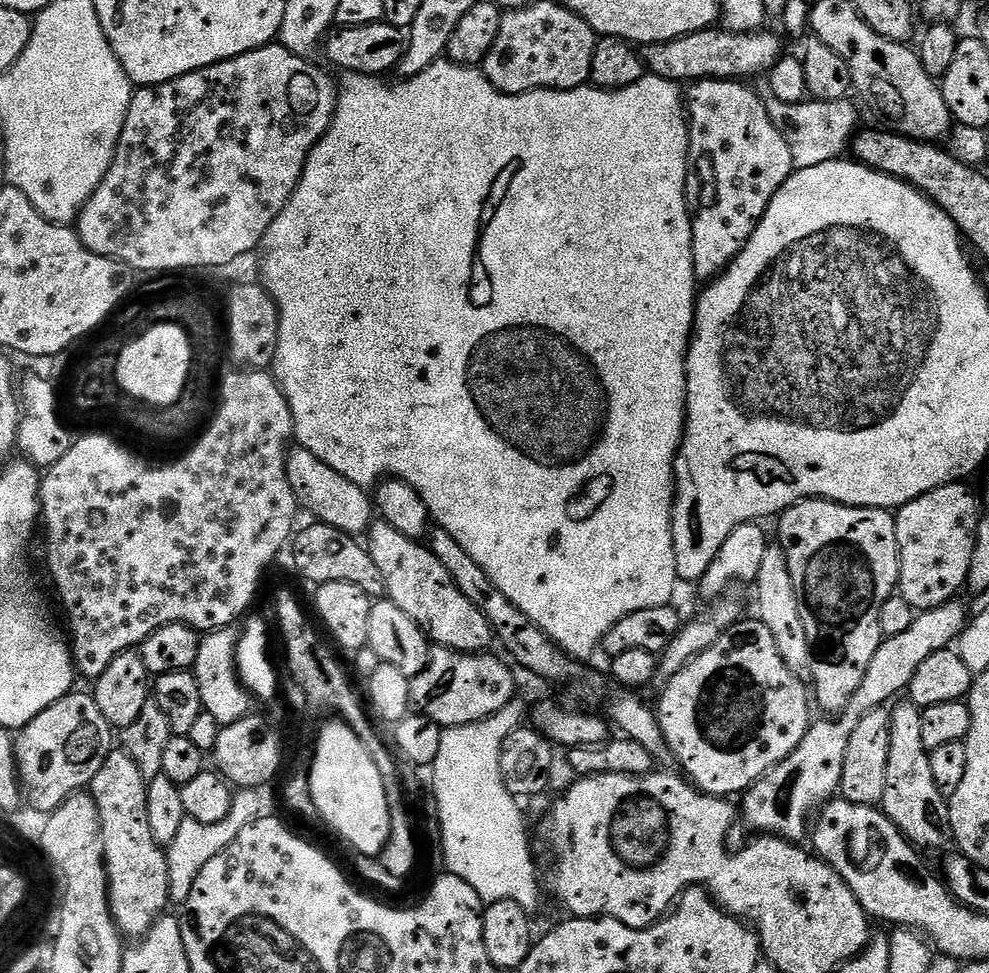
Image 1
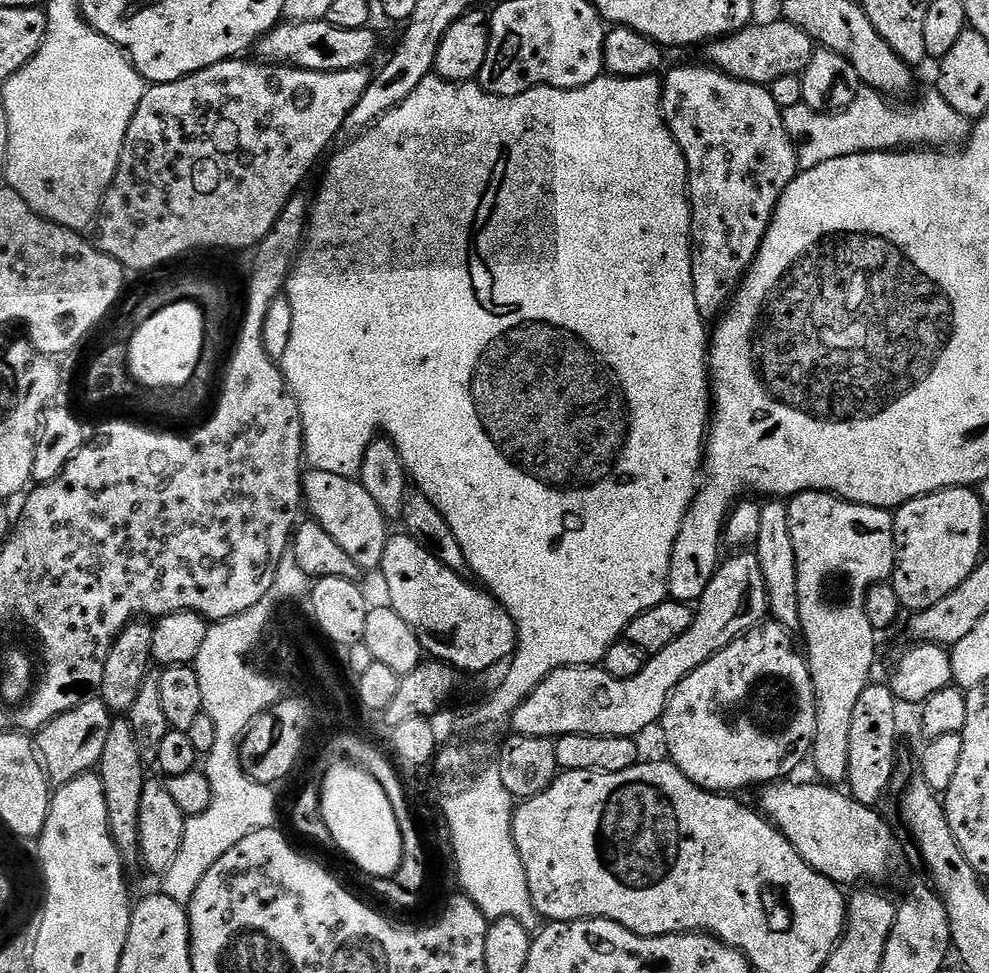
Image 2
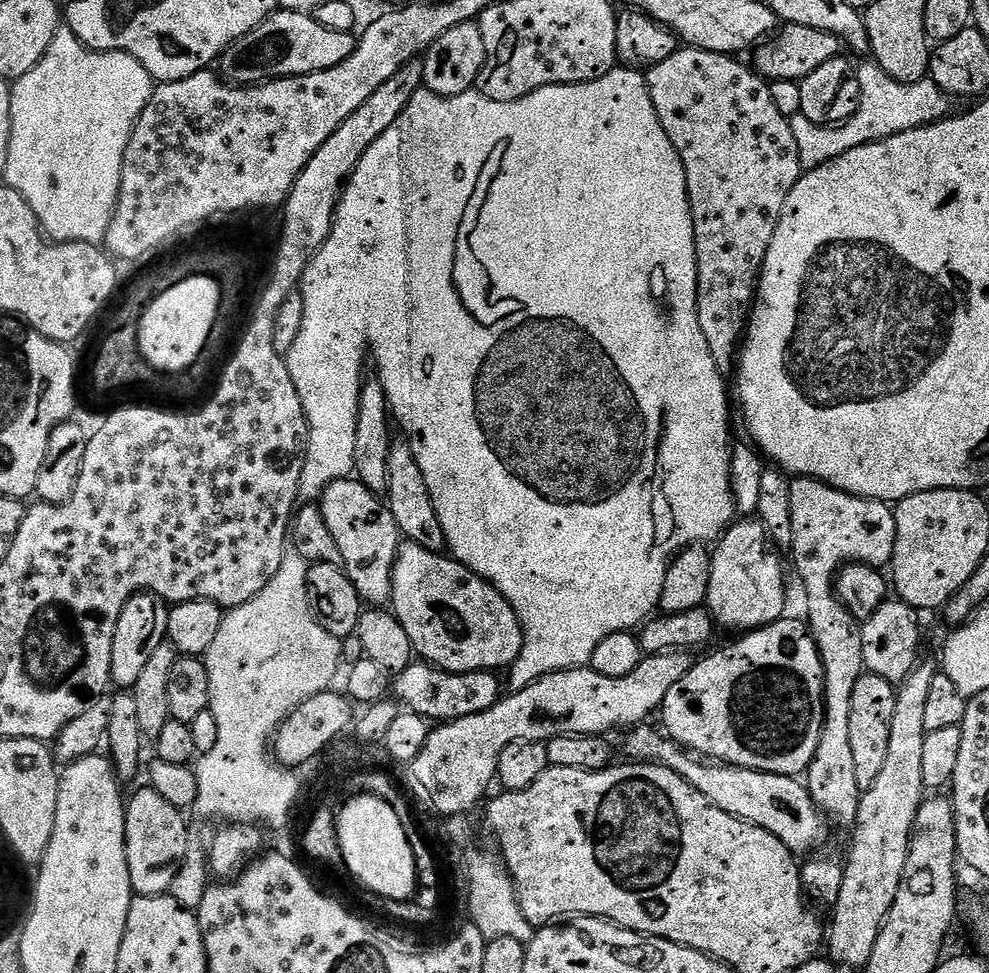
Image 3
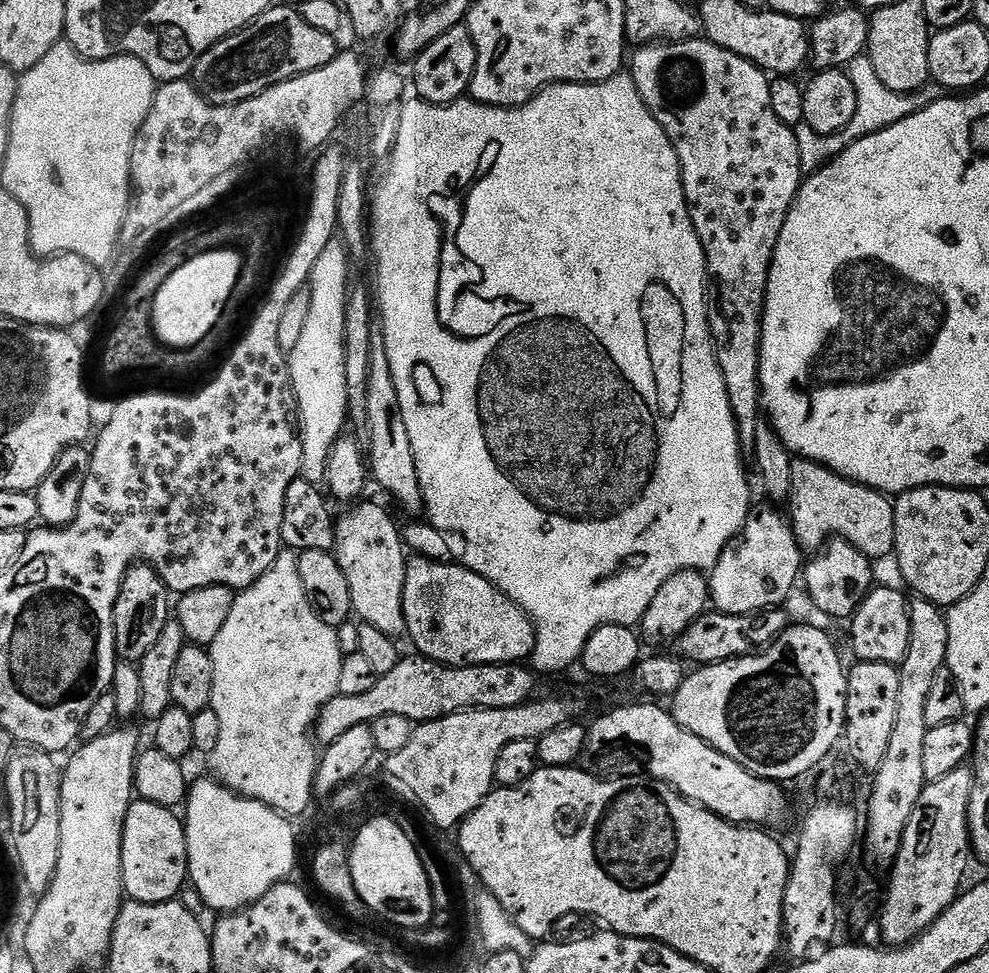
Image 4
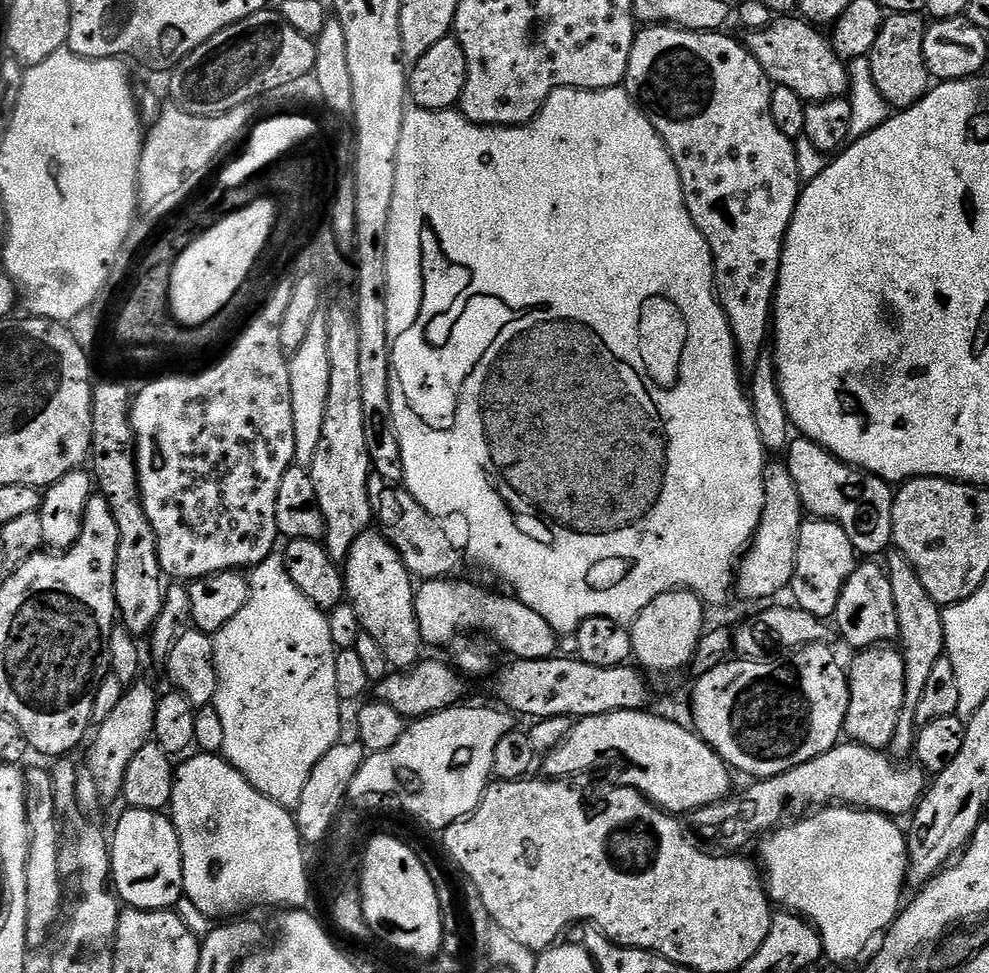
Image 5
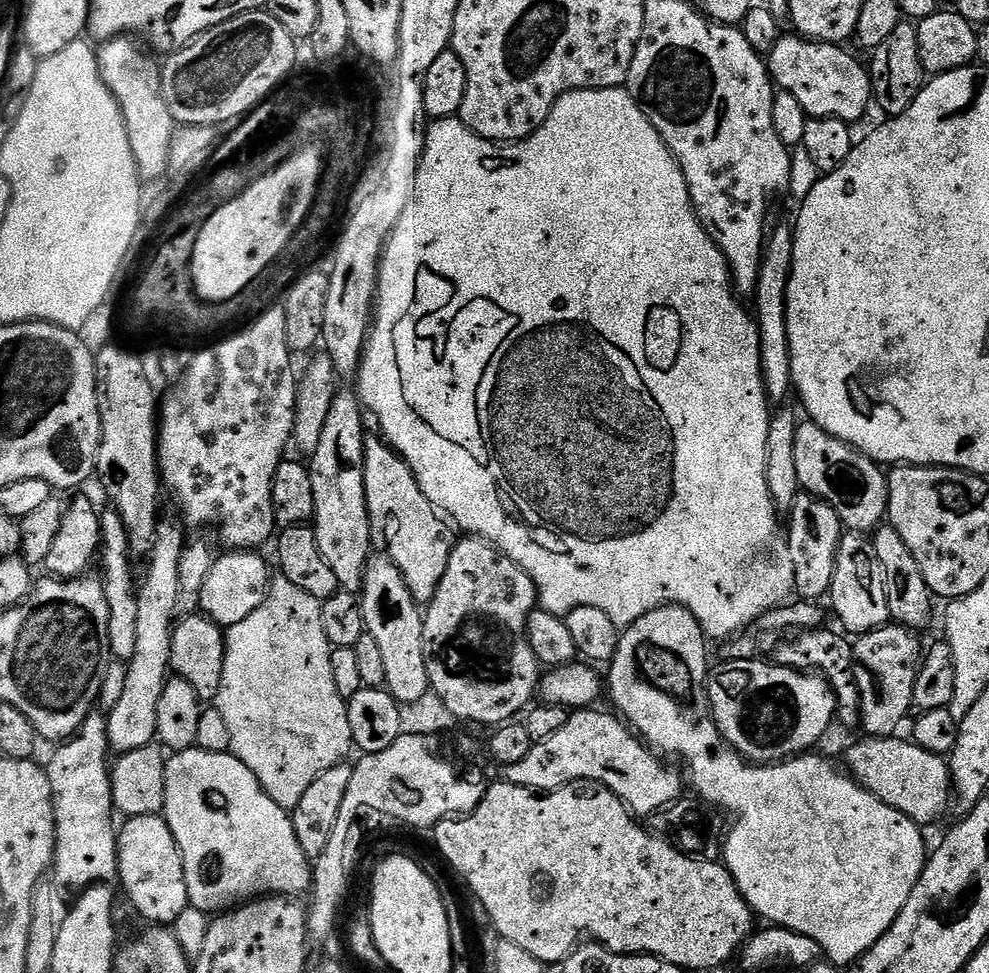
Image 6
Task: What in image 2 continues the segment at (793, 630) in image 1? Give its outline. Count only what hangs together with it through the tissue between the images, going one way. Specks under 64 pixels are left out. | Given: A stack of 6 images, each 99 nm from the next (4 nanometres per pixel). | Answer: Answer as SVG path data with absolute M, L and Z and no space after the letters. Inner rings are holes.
M768 498L760 504L760 525L754 551L758 566L762 566L762 578L766 578L768 611L771 619L789 630L800 627L798 606L798 562L794 558L794 541L790 539L790 510L780 498Z

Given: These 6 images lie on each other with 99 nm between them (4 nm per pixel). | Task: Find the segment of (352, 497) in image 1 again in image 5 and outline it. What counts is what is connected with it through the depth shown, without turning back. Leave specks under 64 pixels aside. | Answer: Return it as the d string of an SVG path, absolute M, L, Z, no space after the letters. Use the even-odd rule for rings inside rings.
M369 530L360 535L354 542L354 546L350 548L347 560L343 561L342 571L344 573L344 591L357 612L361 629L366 634L370 634L370 638L374 638L374 642L378 642L378 646L382 646L389 665L396 670L407 670L419 664L422 659L420 651L425 651L426 645L418 630L414 577L402 562L398 550L394 550L394 546L385 538L383 532Z

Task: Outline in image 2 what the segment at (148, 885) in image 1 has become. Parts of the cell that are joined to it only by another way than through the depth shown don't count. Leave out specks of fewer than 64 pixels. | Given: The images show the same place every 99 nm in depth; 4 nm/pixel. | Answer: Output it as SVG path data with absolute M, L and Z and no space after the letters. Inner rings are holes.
M113 719L110 734L106 734L106 747L98 765L98 775L106 790L106 810L114 842L121 853L135 853L138 848L138 810L142 806L142 790L146 779L146 761L140 756L134 730L127 719Z

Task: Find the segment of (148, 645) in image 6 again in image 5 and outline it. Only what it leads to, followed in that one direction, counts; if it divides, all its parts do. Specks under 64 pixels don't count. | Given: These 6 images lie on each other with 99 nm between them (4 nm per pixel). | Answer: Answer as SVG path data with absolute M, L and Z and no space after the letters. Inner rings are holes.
M137 682L127 685L122 702L118 702L118 706L110 714L110 718L106 718L106 722L102 722L91 737L88 748L88 768L86 764L86 772L92 775L92 784L96 787L96 792L104 800L112 800L121 795L124 790L124 779L126 778L126 766L130 766L130 762L134 758L134 754L138 754L138 750L142 750L142 746L146 746L153 739L152 731L154 730L154 718L156 717L156 702L158 699L158 691L152 684L144 684L145 682Z

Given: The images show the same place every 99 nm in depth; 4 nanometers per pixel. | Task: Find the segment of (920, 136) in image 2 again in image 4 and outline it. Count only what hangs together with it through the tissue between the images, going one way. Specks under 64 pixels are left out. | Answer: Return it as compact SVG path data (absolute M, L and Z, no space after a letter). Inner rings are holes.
M866 58L855 60L850 65L850 75L854 82L854 90L858 94L858 110L854 110L854 118L850 126L846 126L841 132L835 132L829 136L818 134L808 124L799 124L794 129L798 138L798 158L800 159L801 173L811 174L831 164L833 158L842 154L855 140L861 140L864 136L878 134L878 130L886 130L886 126L894 126L902 122L902 118L910 118L918 110L925 108L929 102L944 99L946 92L939 84L932 82L919 92L895 92L890 90L878 78L874 70L874 62Z

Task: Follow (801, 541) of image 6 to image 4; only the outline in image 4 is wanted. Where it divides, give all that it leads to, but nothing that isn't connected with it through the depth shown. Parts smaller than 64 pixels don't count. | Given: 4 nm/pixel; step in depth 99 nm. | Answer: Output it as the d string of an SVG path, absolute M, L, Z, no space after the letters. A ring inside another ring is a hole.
M839 538L829 539L813 556L816 557L809 564L807 561L802 568L802 584L808 587L808 596L813 606L832 620L851 621L858 606L872 593L877 583L872 573L873 561L862 554L862 550Z

